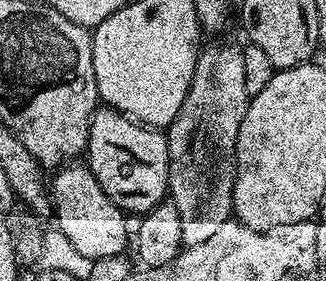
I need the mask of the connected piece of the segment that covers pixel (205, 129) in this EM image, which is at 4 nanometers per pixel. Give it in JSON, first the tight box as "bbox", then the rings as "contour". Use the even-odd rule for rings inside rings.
{"bbox":[166,42,249,247],"contour":[[[228,42],[205,45],[198,56],[194,80],[190,80],[186,100],[182,100],[178,116],[174,116],[174,120],[166,128],[170,156],[168,192],[170,201],[178,212],[178,220],[182,220],[182,240],[185,247],[203,244],[209,236],[214,236],[214,232],[218,232],[218,228],[222,228],[222,224],[226,224],[233,217],[238,128],[242,128],[242,116],[246,116],[249,101],[243,49],[239,45],[231,46]]]}

